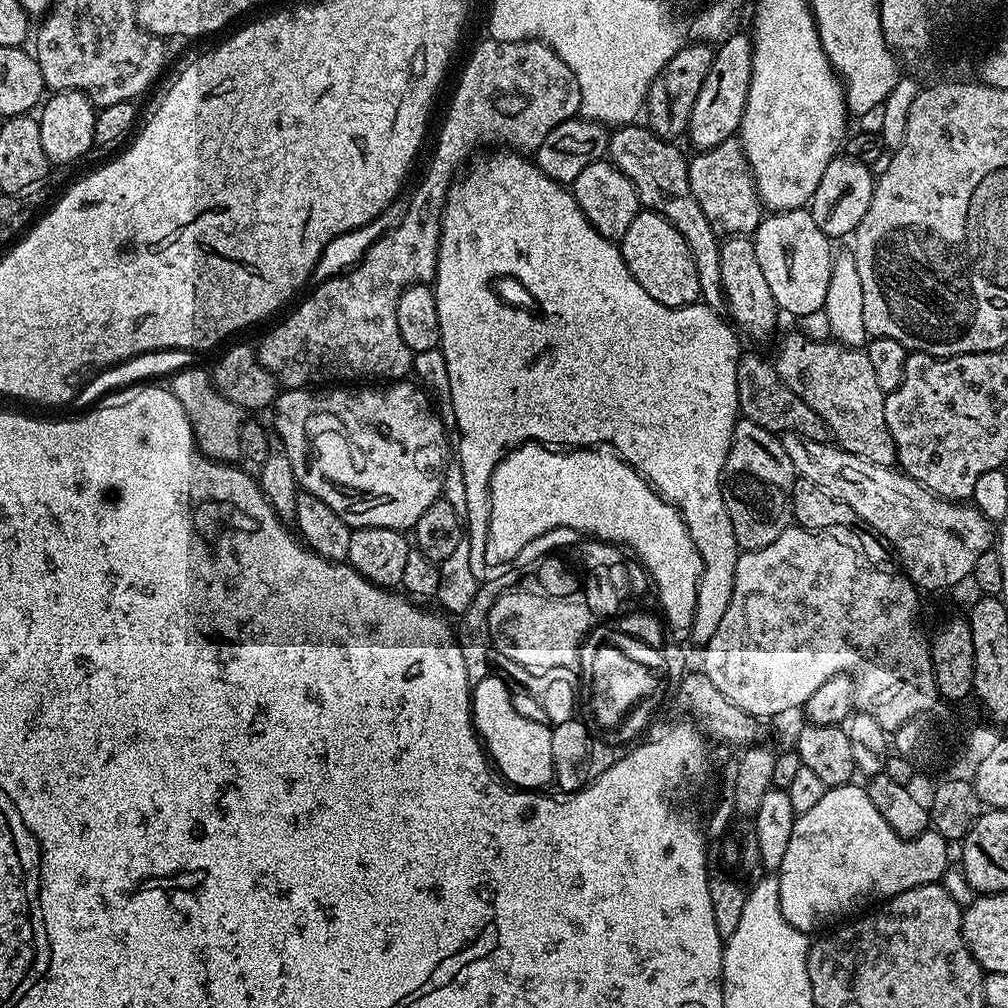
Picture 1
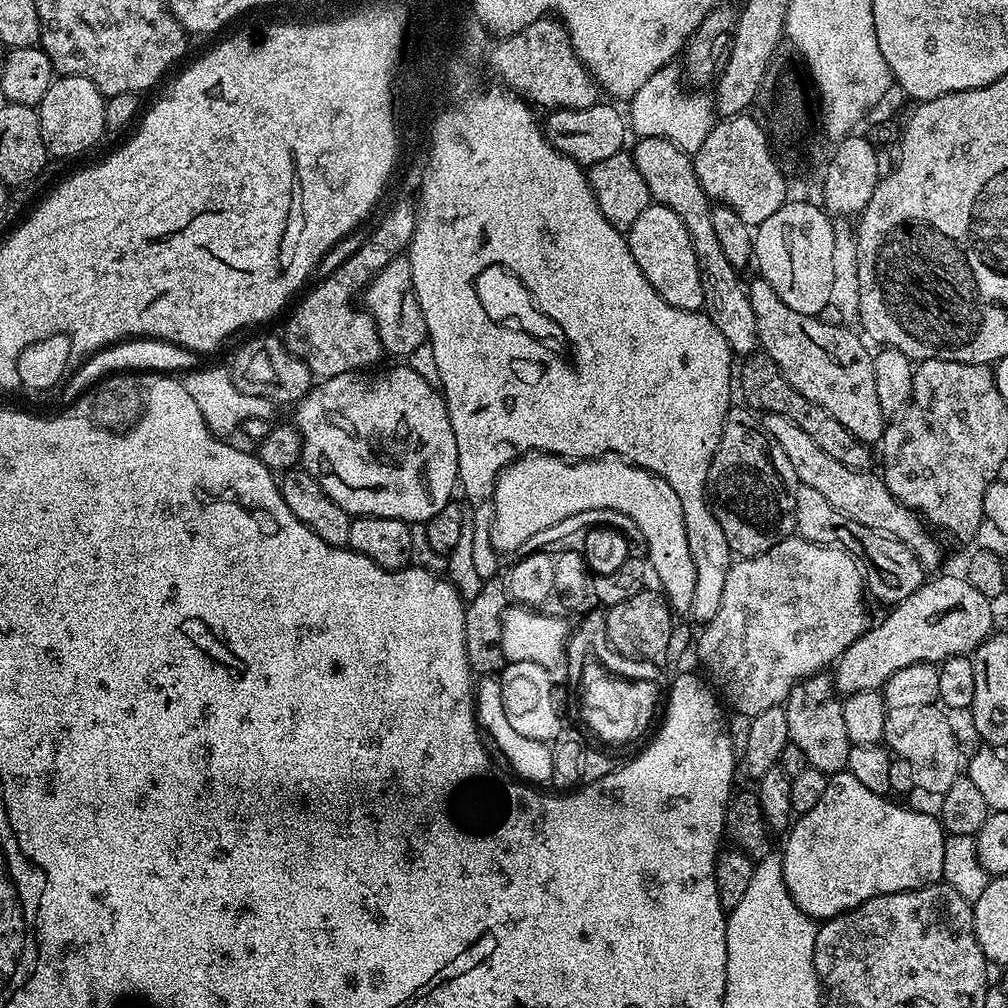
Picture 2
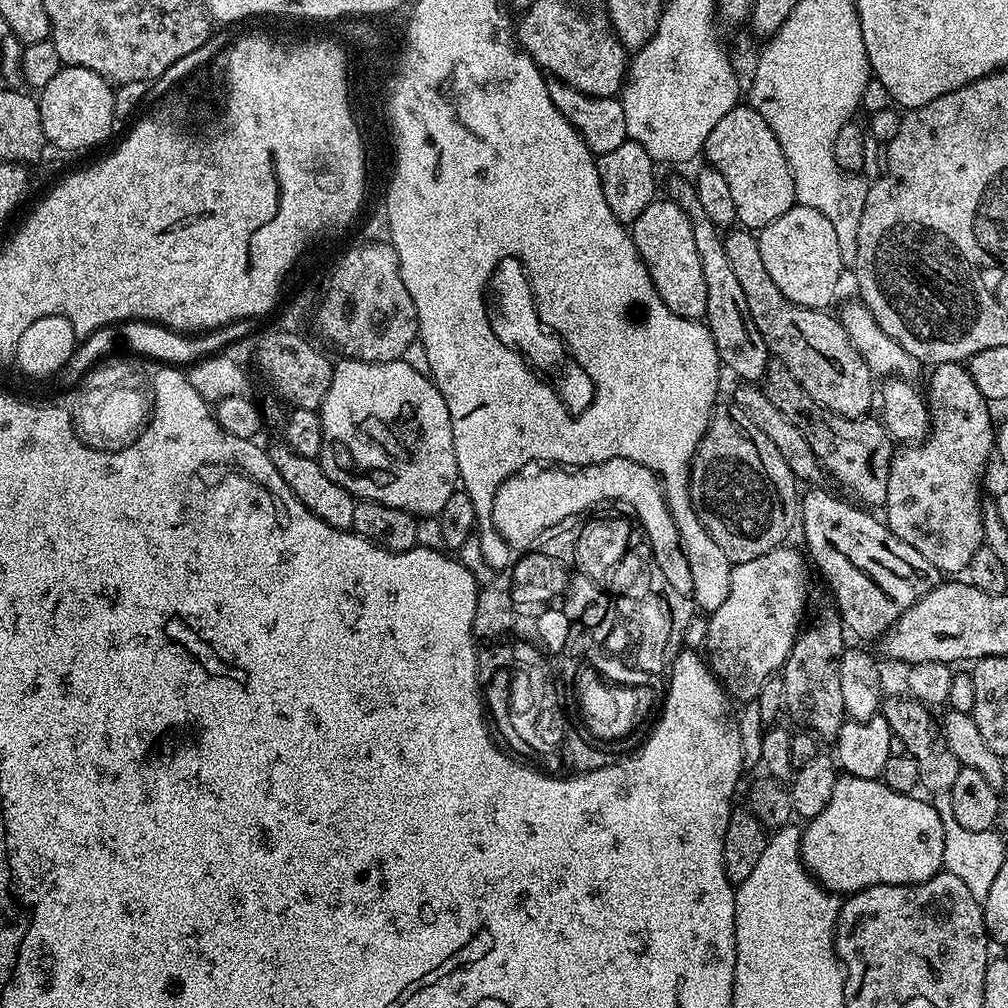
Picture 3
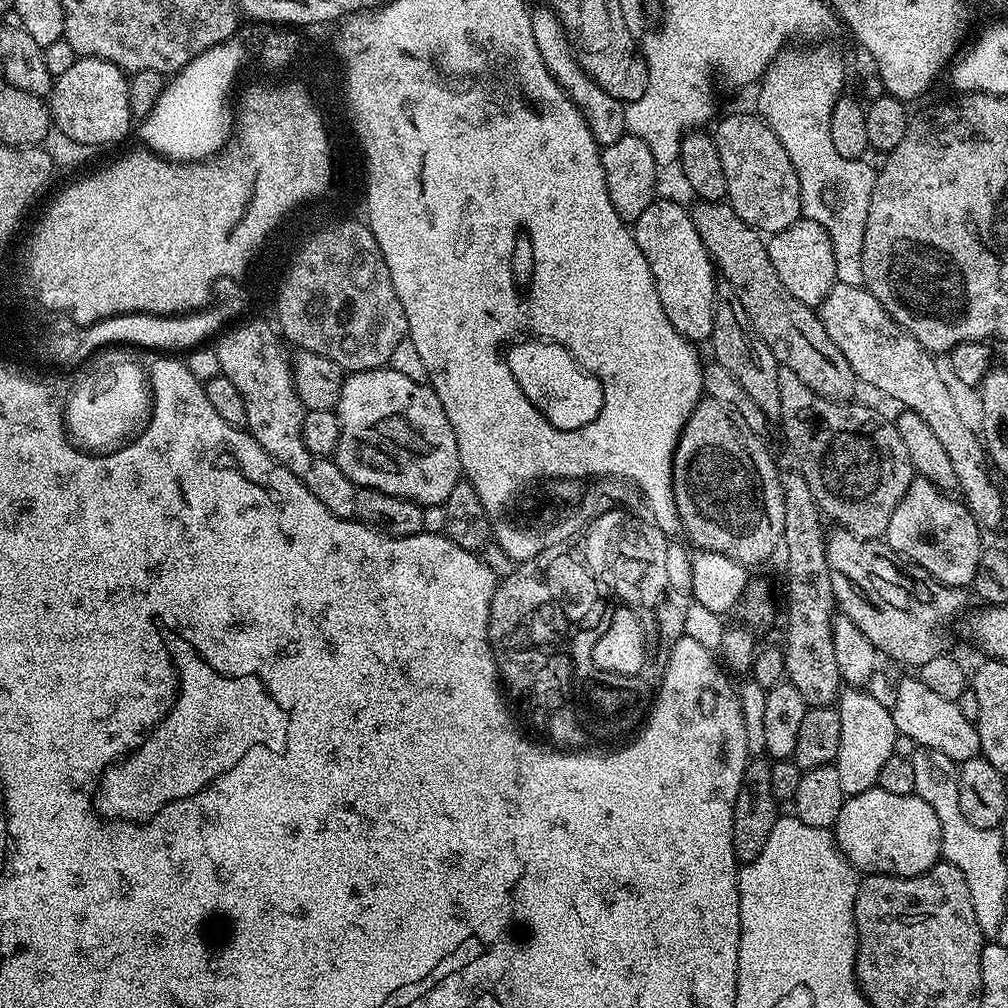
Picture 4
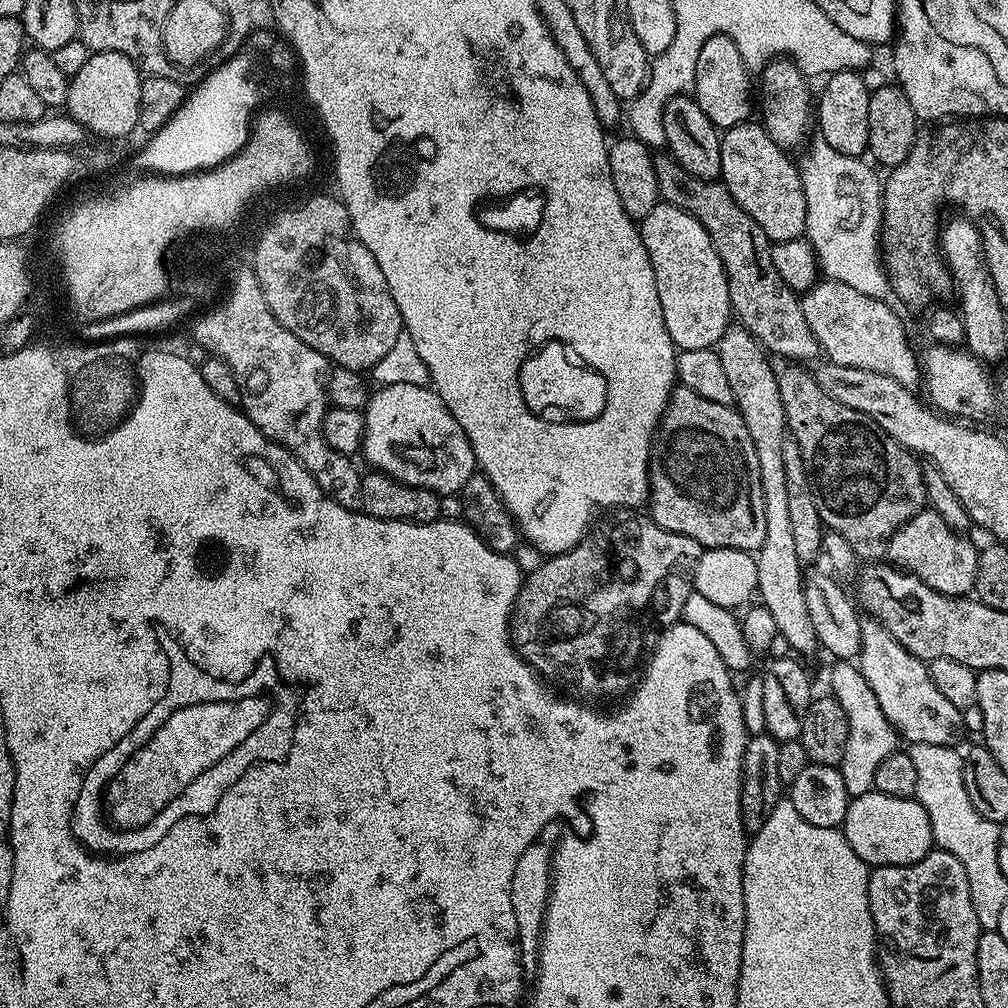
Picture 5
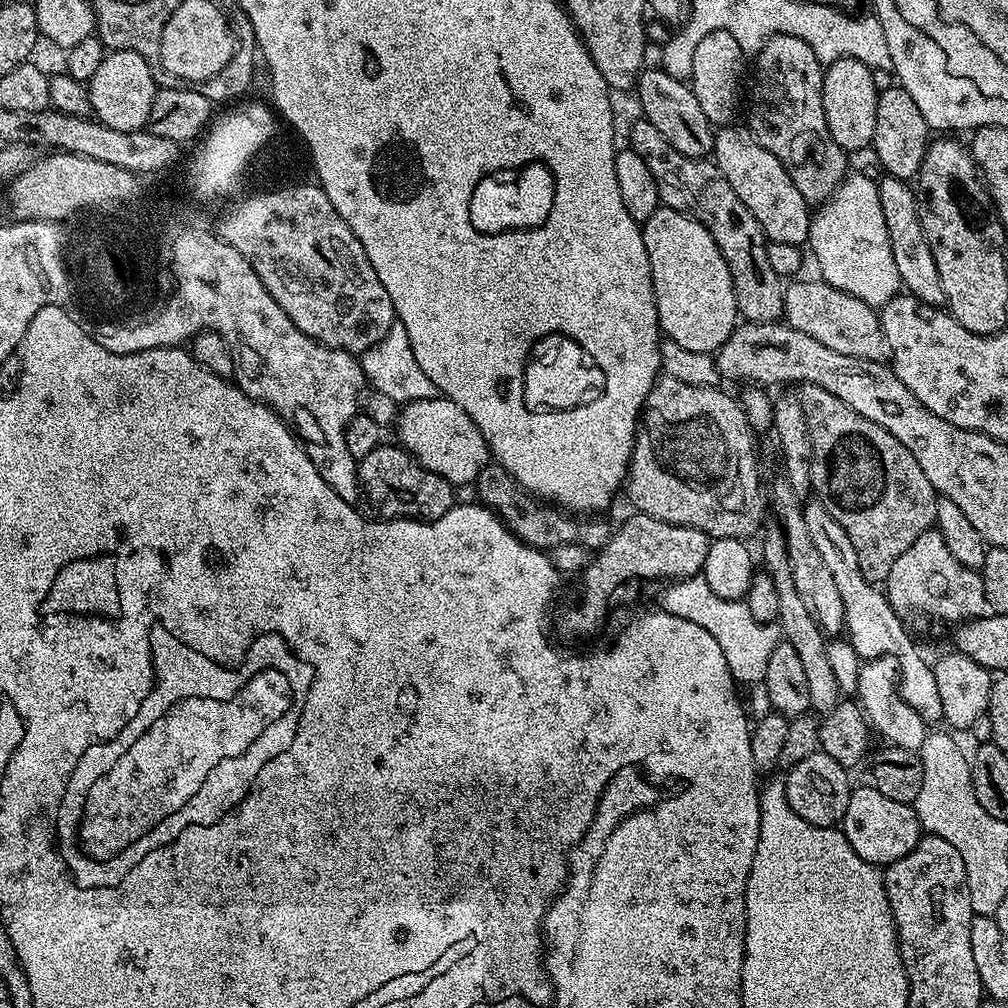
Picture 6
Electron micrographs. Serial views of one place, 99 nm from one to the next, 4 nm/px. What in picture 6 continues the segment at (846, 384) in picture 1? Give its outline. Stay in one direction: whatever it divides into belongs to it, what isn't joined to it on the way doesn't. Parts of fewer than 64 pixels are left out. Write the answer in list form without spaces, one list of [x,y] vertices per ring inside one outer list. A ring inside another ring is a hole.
[[[637,118],[628,132],[627,143],[639,156],[644,157],[650,174],[658,182],[658,194],[663,207],[684,212],[700,223],[714,238],[726,266],[736,295],[736,311],[745,321],[757,324],[776,322],[784,315],[784,290],[782,277],[774,274],[768,257],[769,241],[762,226],[742,206],[742,198],[734,194],[730,182],[722,178],[722,170],[708,158],[699,160],[686,154],[678,154],[650,121]]]

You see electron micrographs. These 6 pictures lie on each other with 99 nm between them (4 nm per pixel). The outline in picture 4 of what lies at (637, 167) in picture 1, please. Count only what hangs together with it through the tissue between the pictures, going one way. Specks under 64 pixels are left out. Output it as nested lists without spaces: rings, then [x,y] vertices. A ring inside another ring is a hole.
[[[725,282],[717,283],[716,286],[716,309],[714,310],[714,326],[710,337],[710,345],[715,363],[721,364],[758,402],[758,406],[763,410],[769,421],[776,422],[780,418],[780,403],[778,402],[778,370],[781,365],[776,363],[774,354],[766,342],[754,330],[750,318],[746,318],[746,310],[742,302],[738,302],[736,292]]]

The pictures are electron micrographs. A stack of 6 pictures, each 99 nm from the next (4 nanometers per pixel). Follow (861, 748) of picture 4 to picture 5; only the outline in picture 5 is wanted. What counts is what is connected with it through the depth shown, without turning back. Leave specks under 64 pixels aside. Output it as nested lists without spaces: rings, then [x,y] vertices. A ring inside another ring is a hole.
[[[836,662],[832,673],[828,676],[830,695],[846,710],[846,718],[850,726],[850,734],[846,738],[846,754],[842,754],[842,762],[838,765],[842,774],[842,782],[846,782],[849,797],[861,796],[874,789],[874,774],[879,764],[887,756],[897,751],[898,733],[896,727],[882,714],[882,706],[878,706],[878,698],[874,698],[874,690],[870,690],[870,682],[860,673],[859,667],[852,662]]]

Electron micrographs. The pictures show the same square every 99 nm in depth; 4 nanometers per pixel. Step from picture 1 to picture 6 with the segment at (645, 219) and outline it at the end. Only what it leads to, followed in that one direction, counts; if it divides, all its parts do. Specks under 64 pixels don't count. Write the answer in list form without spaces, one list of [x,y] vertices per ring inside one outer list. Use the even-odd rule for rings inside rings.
[[[659,207],[648,220],[642,224],[642,242],[650,258],[652,271],[652,289],[656,299],[656,309],[660,319],[661,333],[667,339],[686,346],[686,350],[715,353],[730,338],[732,331],[738,327],[736,295],[730,278],[730,270],[714,242],[714,238],[692,216],[673,208]]]

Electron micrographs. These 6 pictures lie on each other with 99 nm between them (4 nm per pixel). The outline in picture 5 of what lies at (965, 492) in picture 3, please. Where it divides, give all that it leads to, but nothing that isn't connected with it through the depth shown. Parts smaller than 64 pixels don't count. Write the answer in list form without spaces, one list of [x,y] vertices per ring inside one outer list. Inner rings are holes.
[[[931,510],[919,512],[890,538],[887,559],[893,565],[907,570],[926,586],[947,596],[968,596],[976,586],[978,558],[977,545],[967,540],[967,535],[958,534],[942,518],[942,514]]]

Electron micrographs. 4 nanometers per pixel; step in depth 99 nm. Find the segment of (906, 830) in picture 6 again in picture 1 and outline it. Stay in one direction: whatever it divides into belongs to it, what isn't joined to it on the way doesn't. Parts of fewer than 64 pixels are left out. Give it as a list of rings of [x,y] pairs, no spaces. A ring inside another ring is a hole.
[[[853,782],[825,790],[821,800],[813,808],[797,815],[794,830],[790,830],[790,842],[786,846],[786,854],[782,857],[782,866],[778,873],[780,905],[786,922],[790,922],[790,926],[794,926],[799,932],[819,933],[843,921],[845,919],[843,916],[847,912],[859,913],[864,910],[859,908],[864,908],[867,904],[887,902],[893,896],[916,888],[920,884],[943,881],[944,874],[950,867],[948,861],[950,844],[942,838],[942,834],[929,830],[915,838],[898,835],[888,825],[886,818],[878,814],[874,802],[870,802],[867,787],[860,785],[859,788],[858,784]]]

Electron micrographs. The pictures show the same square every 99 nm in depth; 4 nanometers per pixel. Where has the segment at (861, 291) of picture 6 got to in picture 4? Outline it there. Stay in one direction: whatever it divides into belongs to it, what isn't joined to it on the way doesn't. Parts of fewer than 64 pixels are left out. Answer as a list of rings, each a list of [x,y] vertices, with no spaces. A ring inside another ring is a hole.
[[[791,48],[779,52],[760,77],[755,111],[774,130],[778,142],[786,146],[786,154],[790,154],[790,162],[794,162],[803,219],[818,222],[830,234],[837,281],[863,285],[862,238],[877,169],[864,164],[863,159],[842,158],[830,138],[830,114],[834,114],[834,106],[845,91],[844,64],[839,54],[824,52],[819,56],[812,52],[807,56],[802,49]]]

